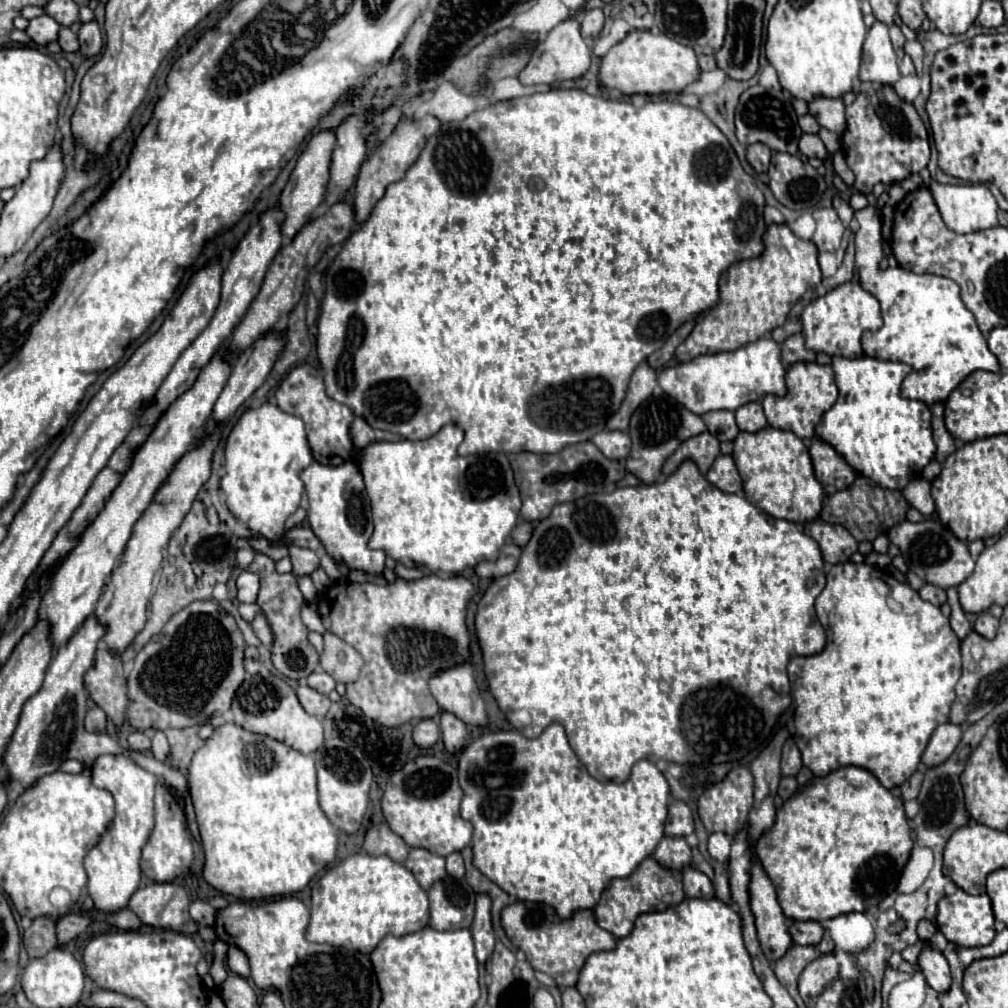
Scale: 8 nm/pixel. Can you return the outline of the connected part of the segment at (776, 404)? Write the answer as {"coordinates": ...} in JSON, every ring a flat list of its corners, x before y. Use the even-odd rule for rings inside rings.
{"coordinates":[[795,363,787,371,787,395,785,397,765,397,763,399,763,411,767,417,767,423,775,429,785,429,801,439,815,435,815,425,821,421,821,415,831,409,831,405,837,401,837,385,835,375,829,365,819,363]]}

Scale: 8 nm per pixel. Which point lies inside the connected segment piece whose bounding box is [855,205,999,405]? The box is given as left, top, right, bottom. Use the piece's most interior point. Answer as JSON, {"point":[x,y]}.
{"point":[925,324]}

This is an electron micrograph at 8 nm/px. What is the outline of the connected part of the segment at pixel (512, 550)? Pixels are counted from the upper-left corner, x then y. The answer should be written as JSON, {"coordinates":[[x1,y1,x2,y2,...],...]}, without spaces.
{"coordinates":[[505,545,497,561,483,561,475,567,475,573,479,577,503,577,507,573,513,573,521,557,521,547,517,545]]}

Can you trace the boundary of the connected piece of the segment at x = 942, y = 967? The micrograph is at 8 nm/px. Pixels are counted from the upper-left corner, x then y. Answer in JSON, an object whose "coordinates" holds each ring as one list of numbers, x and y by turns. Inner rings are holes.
{"coordinates":[[925,945,925,949,921,951,921,957,919,957,919,967,921,967,921,973,925,975,931,989,935,989,939,993,949,991,951,973,949,973,947,959,943,957,941,951,937,951,931,945]]}

